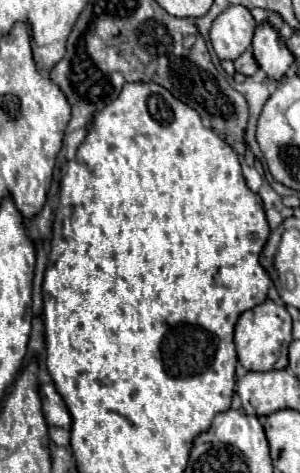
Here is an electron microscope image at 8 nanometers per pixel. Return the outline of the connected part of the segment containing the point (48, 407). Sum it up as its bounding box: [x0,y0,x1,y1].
[40,384,72,430]

